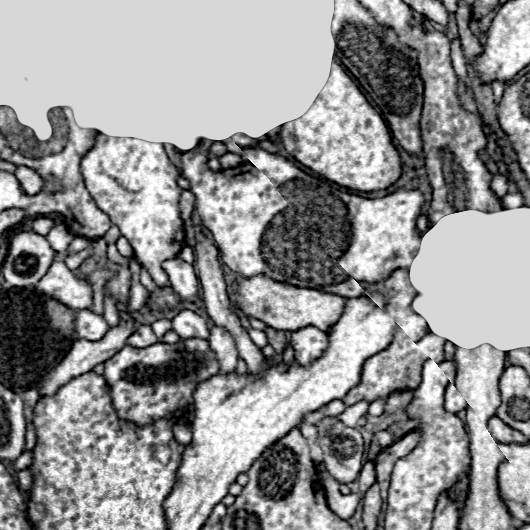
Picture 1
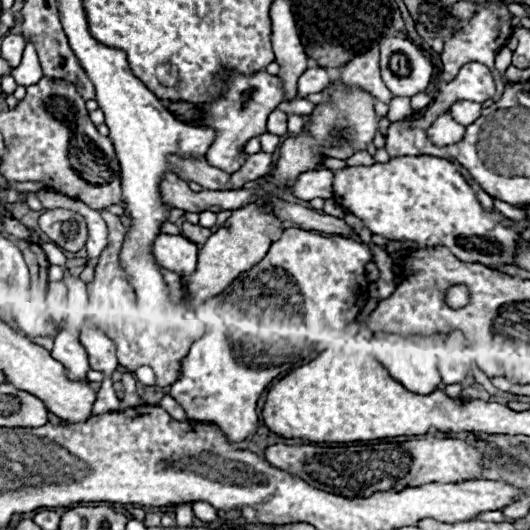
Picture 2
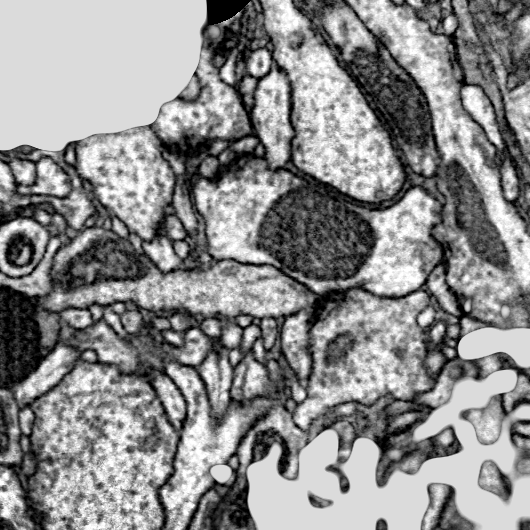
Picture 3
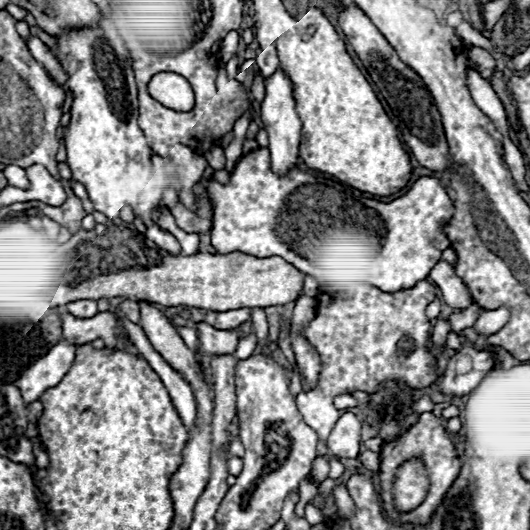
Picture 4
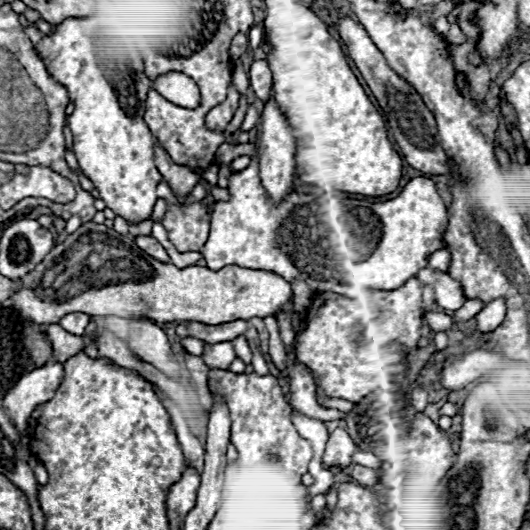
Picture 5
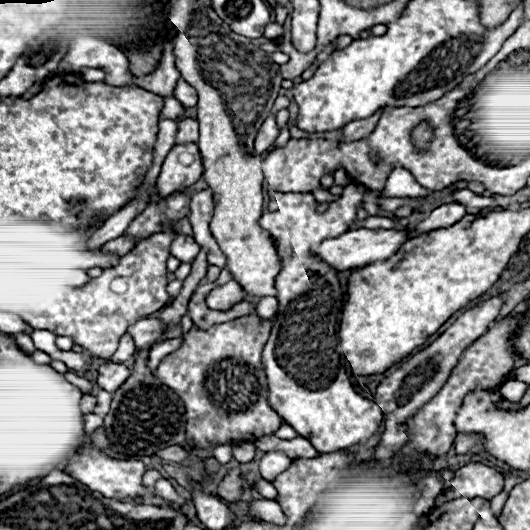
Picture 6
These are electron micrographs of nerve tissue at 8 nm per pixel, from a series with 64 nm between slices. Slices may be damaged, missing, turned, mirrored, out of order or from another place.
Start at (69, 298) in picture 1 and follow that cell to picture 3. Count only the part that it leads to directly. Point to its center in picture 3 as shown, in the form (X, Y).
(39, 282)

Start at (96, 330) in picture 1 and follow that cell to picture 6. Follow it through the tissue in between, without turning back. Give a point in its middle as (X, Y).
(186, 95)

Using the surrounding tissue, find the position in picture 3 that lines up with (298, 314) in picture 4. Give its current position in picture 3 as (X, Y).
(291, 322)

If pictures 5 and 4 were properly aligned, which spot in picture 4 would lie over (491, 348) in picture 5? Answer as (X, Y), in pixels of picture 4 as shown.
(499, 347)

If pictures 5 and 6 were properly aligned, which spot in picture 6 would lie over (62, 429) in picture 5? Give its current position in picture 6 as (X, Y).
(78, 103)

